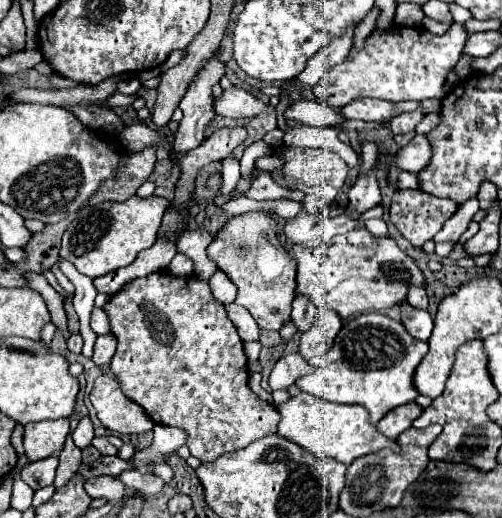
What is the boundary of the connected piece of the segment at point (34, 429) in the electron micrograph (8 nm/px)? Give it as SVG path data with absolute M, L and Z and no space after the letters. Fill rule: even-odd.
M52 420L52 422L32 422L24 426L24 450L30 462L54 456L62 450L64 440L68 436L68 420Z

